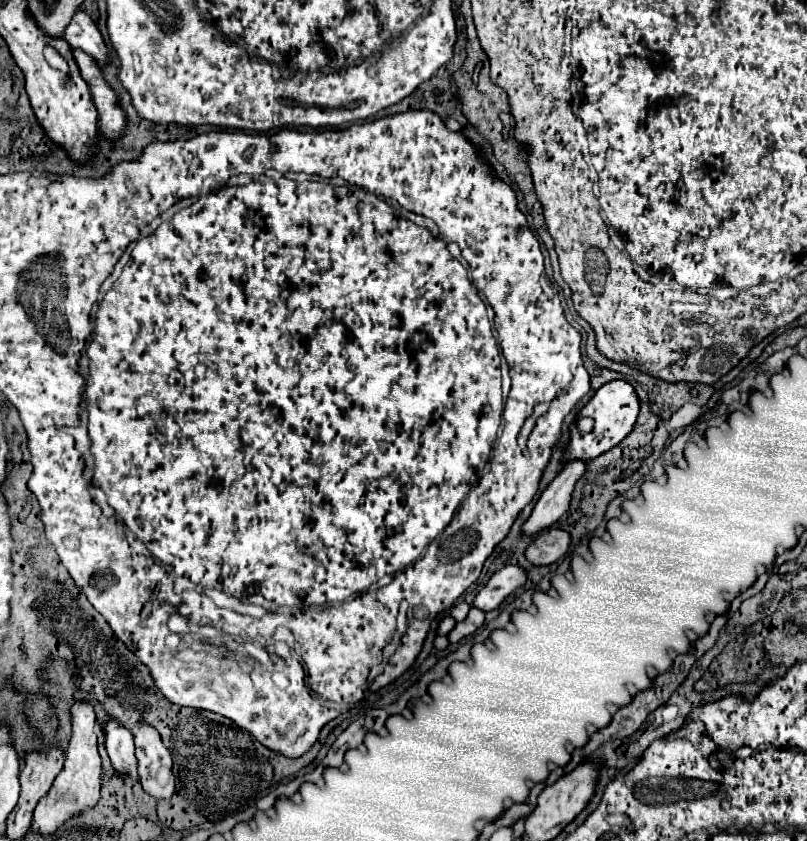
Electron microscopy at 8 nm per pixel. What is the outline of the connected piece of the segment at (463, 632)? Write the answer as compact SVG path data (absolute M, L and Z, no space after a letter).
M472 607L470 613L468 613L468 617L466 617L464 621L456 623L456 627L448 633L448 641L450 641L452 645L456 645L460 639L472 635L482 623L484 623L484 613L482 613L480 609L476 609L476 607Z

